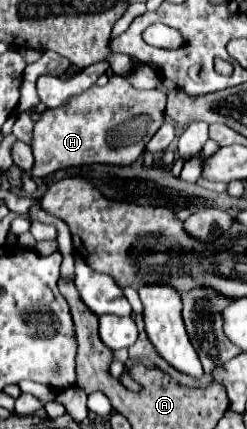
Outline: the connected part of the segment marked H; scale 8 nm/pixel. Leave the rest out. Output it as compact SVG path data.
M110 77L108 85L84 91L72 97L68 105L46 109L42 119L34 125L34 167L32 177L48 177L58 169L110 163L110 165L130 165L146 149L150 137L164 123L166 99L150 99L150 91L136 91L128 85L124 77Z

